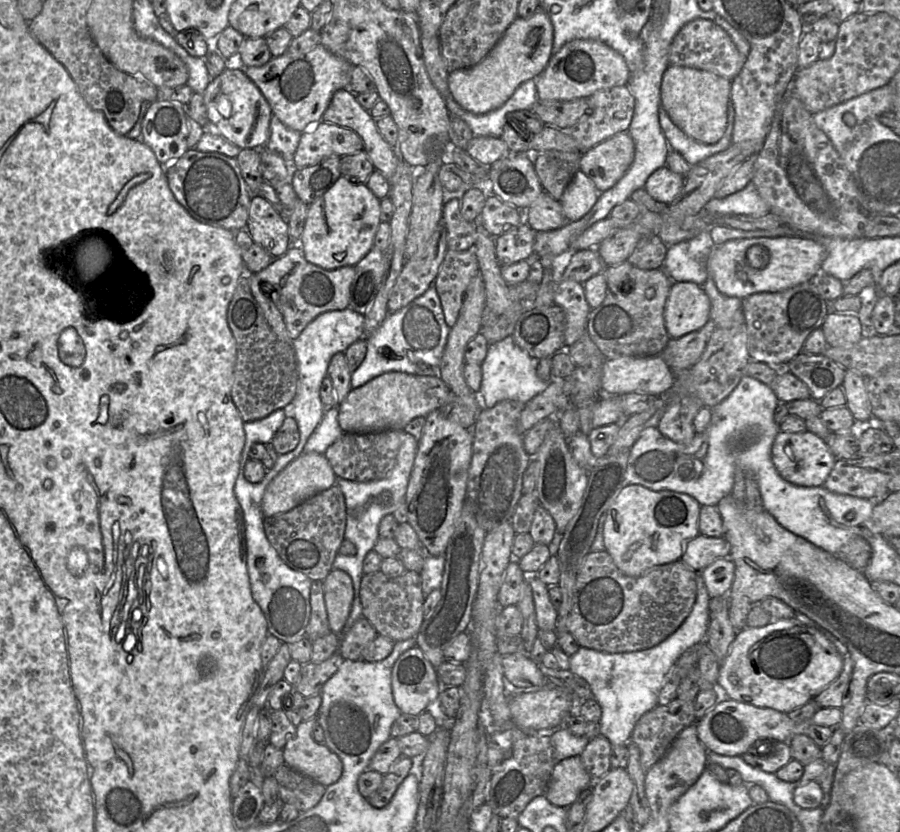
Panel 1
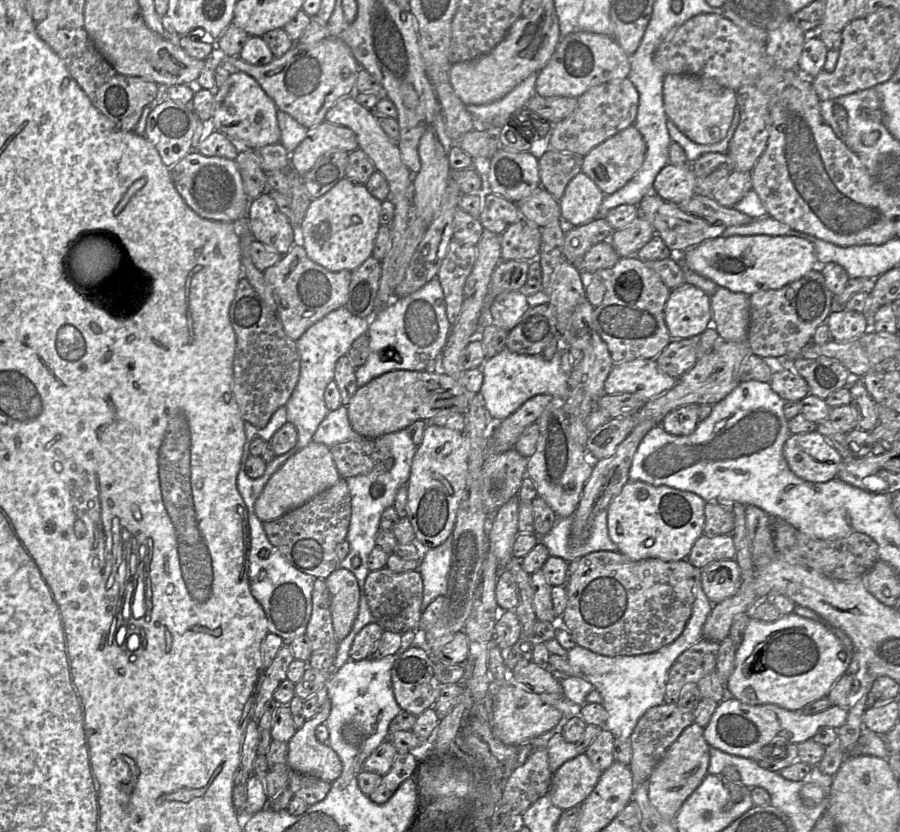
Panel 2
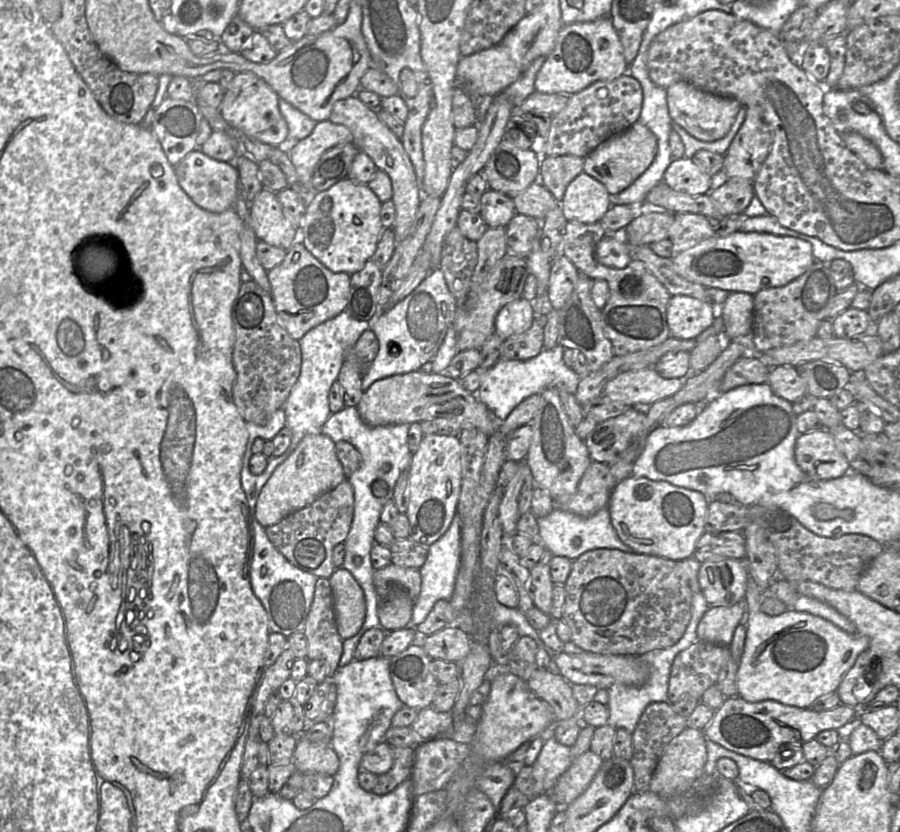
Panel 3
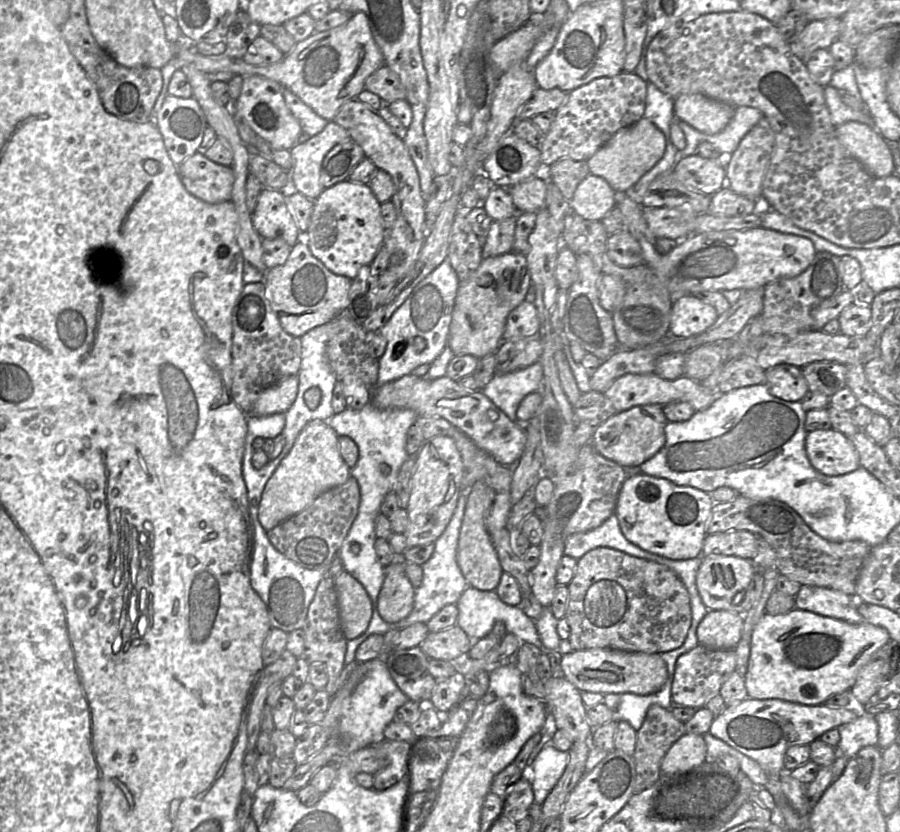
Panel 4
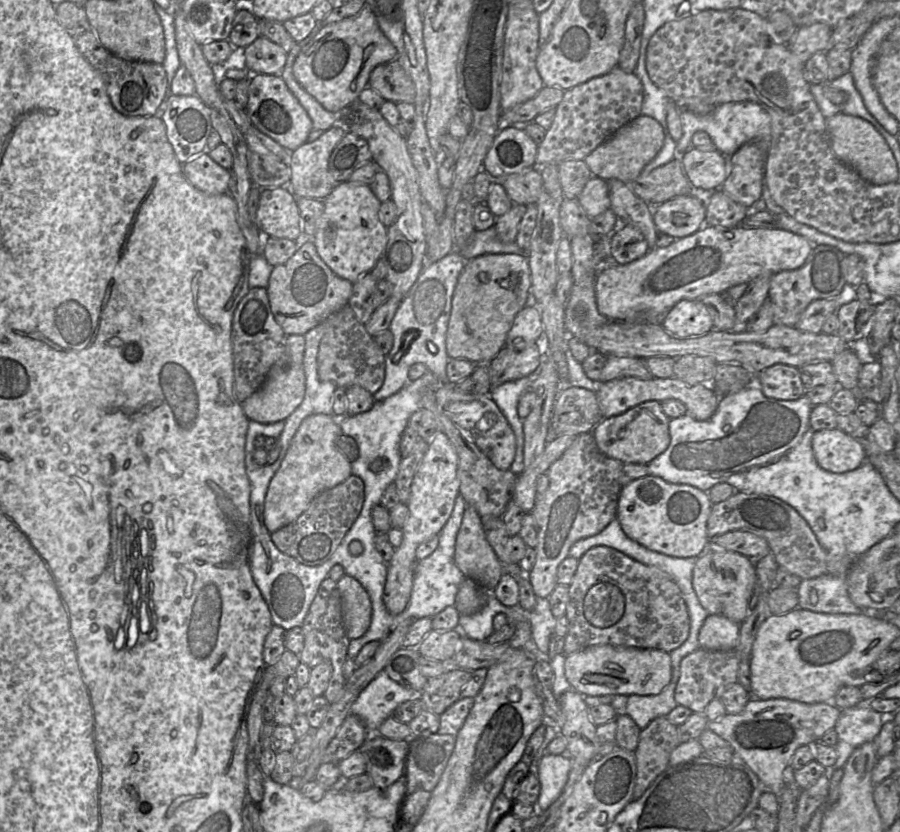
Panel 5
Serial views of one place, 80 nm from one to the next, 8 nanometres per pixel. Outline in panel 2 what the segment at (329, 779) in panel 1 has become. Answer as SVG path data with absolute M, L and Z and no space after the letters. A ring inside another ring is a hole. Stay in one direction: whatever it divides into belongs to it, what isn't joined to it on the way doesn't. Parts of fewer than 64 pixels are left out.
M327 698L319 712L306 720L287 742L287 766L290 770L332 783L342 772L336 752L315 737L315 729L325 723L331 710Z

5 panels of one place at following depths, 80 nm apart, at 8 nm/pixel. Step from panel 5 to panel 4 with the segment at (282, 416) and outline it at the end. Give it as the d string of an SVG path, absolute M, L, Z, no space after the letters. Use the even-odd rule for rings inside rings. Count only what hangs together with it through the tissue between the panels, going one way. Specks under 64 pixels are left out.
M297 375L288 377L265 389L256 400L250 414L267 416L285 413L295 401L298 392Z

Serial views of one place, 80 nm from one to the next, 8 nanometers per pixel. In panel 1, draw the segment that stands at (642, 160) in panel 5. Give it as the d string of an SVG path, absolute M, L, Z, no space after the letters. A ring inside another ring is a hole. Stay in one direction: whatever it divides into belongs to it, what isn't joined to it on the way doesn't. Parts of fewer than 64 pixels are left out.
M624 131L582 153L579 170L592 180L601 193L624 176L634 157L635 143L631 135Z

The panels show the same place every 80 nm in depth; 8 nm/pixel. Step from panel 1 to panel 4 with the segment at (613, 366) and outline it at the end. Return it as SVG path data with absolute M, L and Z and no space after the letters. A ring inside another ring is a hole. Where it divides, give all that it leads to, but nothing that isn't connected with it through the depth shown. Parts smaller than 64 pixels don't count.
M654 372L648 374L625 374L613 381L602 392L613 404L617 412L628 410L635 406L658 404L665 406L673 402L687 402L695 409L701 411L708 408L716 399L717 389L712 390L703 386L685 375L674 379L662 379Z

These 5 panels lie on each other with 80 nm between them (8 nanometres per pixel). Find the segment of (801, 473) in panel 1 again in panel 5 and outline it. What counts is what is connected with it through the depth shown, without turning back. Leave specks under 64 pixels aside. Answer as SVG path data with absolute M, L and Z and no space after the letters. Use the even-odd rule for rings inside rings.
M837 428L814 431L812 450L819 466L832 473L855 470L866 461L864 442Z

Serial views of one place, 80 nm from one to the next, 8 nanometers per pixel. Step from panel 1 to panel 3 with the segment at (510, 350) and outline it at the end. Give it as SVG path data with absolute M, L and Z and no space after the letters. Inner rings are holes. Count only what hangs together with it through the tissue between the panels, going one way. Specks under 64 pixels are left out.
M558 343L554 348L544 349L525 361L499 359L493 367L481 373L481 385L476 396L504 421L523 400L531 395L541 394L548 387L554 386L557 390L565 389L574 394L582 378L564 363L565 349Z

